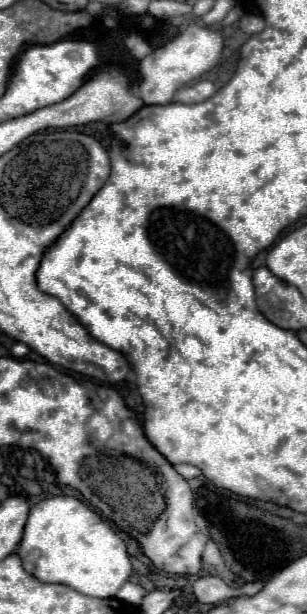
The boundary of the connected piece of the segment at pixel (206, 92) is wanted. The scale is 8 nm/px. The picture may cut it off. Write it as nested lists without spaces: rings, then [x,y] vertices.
[[[190,86],[190,88],[178,90],[178,94],[174,96],[174,102],[182,102],[182,104],[204,102],[204,100],[210,98],[214,92],[216,92],[214,86]]]

